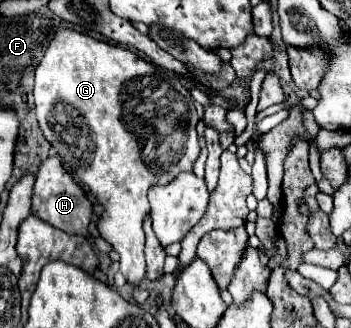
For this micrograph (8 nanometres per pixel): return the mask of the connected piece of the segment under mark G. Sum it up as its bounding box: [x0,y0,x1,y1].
[35,27,201,287]

